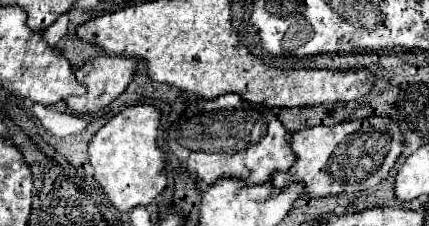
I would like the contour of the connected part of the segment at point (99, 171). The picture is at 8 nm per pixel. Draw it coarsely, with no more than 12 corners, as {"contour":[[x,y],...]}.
{"contour":[[129,106],[89,142],[95,180],[117,210],[167,186],[161,110]]}

